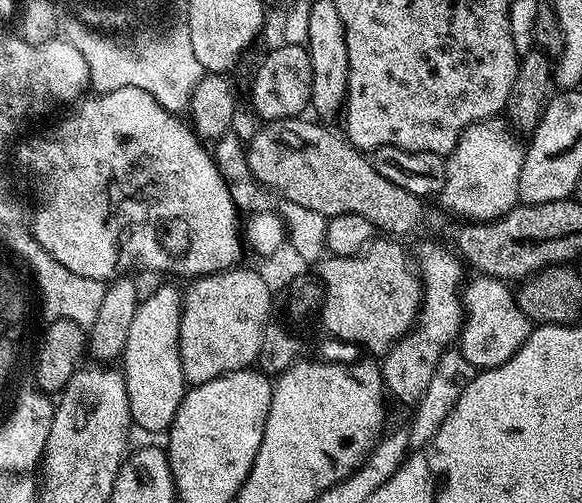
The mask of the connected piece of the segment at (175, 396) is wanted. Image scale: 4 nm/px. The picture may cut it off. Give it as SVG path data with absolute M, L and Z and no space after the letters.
M159 287L149 296L145 295L137 304L127 332L125 350L119 358L132 422L145 431L168 432L187 390L179 353L182 300L182 292L173 287Z

